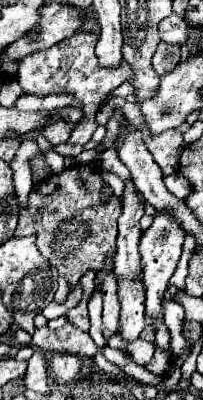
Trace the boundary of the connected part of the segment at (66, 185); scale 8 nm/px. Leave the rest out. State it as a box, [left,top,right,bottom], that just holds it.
[16,163,122,303]

